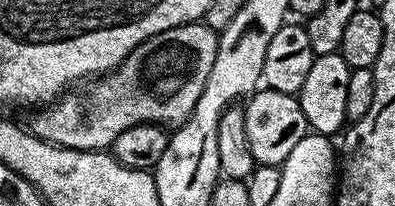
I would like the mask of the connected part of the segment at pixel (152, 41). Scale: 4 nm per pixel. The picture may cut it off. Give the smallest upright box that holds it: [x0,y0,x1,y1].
[30,21,219,151]

